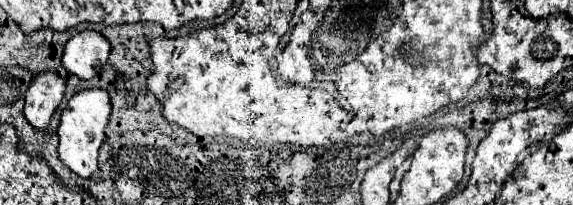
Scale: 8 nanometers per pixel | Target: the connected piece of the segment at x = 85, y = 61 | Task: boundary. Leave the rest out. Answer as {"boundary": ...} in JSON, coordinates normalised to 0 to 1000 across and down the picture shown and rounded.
{"boundary":[[[147,146],[115,205],[108,322],[129,371],[157,390],[171,361],[175,322],[188,302],[188,273],[192,205],[164,146]]]}

